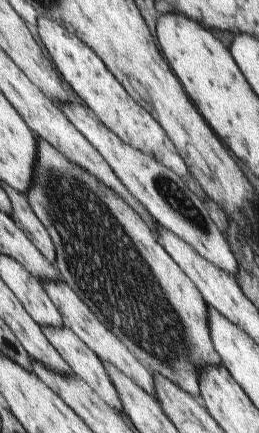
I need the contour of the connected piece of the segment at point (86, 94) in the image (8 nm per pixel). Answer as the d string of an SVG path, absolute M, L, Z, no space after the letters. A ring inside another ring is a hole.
M39 18L37 26L41 42L45 44L45 49L49 50L49 56L56 63L57 70L61 70L63 78L78 95L80 101L91 108L104 126L119 135L120 139L123 139L129 146L155 158L157 162L163 163L183 178L187 174L187 166L176 144L172 142L168 134L165 134L165 130L151 117L151 114L129 96L122 84L105 67L101 58L87 44L84 44L83 40L69 34L57 22Z

